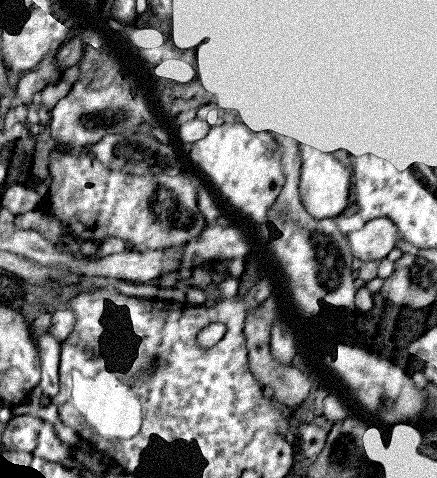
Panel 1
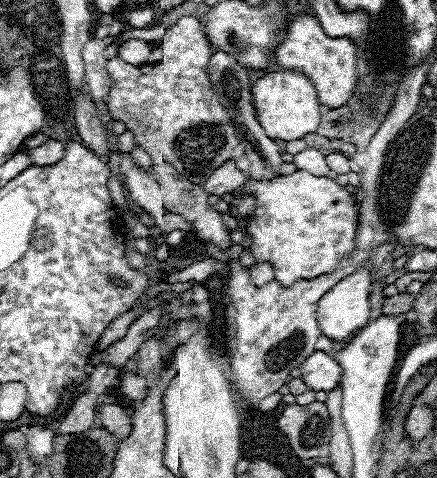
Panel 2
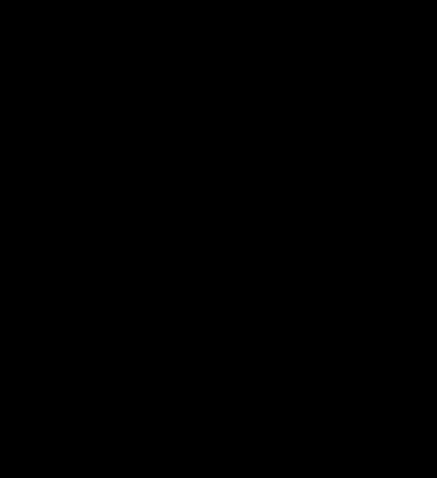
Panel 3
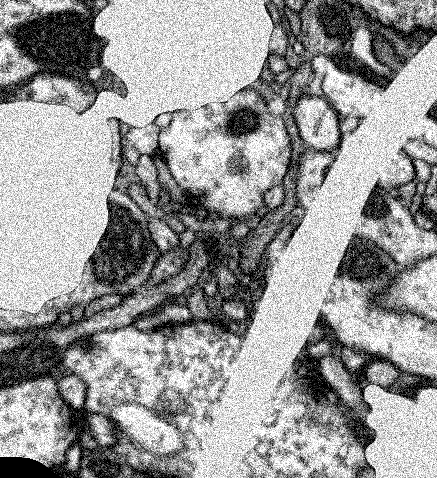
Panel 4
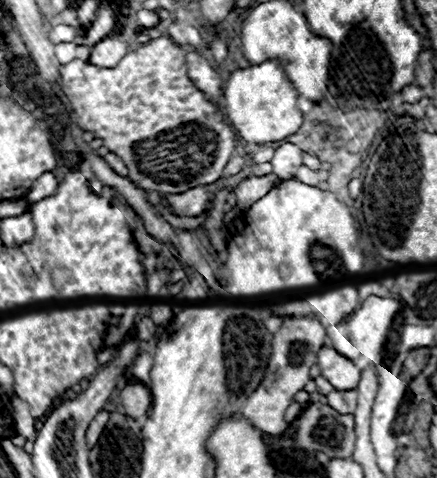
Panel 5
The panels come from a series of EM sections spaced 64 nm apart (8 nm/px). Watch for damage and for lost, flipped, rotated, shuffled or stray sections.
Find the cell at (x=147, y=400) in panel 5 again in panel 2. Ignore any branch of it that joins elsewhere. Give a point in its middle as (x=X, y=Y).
(x=116, y=421)

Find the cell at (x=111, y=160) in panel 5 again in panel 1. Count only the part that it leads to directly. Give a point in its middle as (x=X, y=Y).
(x=114, y=245)

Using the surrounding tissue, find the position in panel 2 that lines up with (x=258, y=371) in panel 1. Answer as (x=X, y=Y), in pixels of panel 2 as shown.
(x=103, y=336)

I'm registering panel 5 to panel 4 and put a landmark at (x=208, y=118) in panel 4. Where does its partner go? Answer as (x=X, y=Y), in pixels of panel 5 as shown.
(x=321, y=227)

